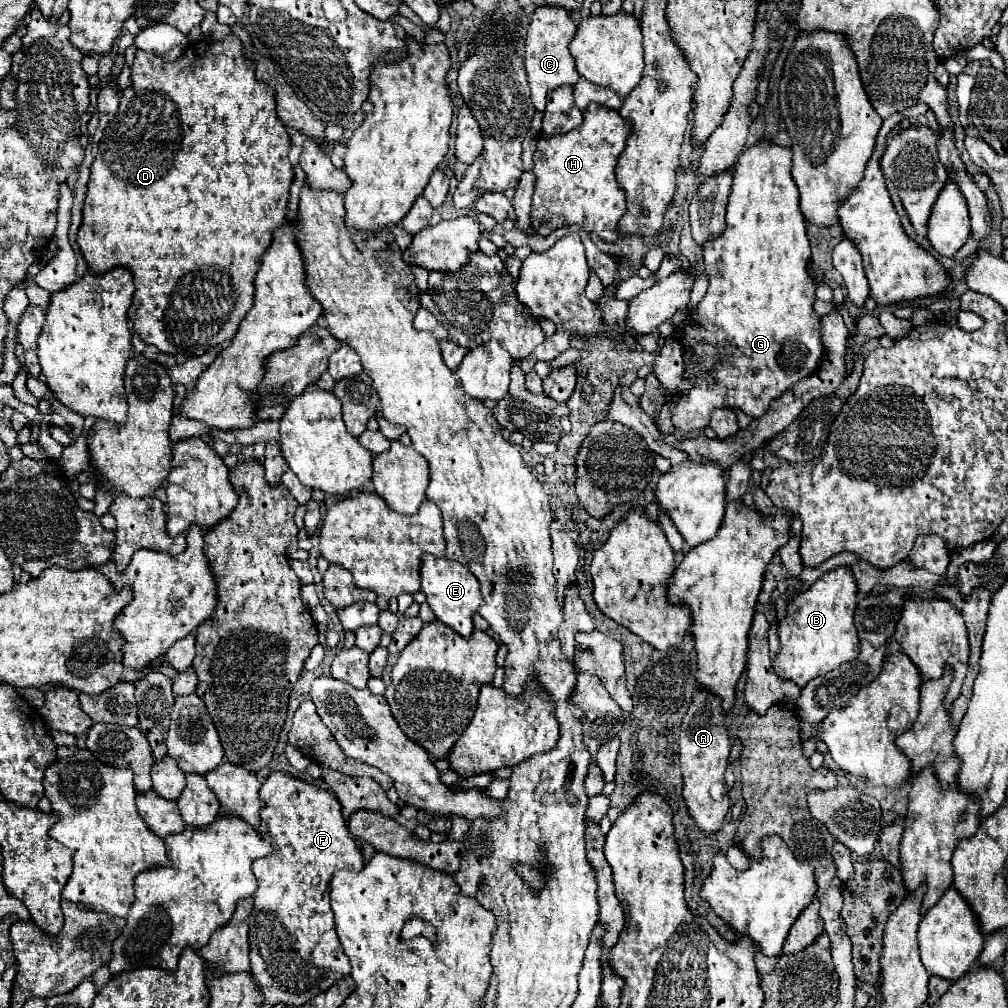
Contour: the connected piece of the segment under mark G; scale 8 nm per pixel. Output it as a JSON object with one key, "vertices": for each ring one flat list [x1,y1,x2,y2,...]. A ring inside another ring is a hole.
{"vertices":[[759,142,753,148,749,148,743,156,739,156,739,162,735,164,733,170,733,186,731,186,731,194,729,194,729,204,727,204,727,220,725,220,725,230,717,236,711,238,709,242,705,242,703,246,703,270,709,278,709,290,703,296,703,300,697,304,695,310,691,310,685,318,685,322,681,324,679,332,673,334,673,338,677,338,683,346,683,358,685,358,685,370,683,370,683,380,689,380,693,384,693,388,689,392,681,392,681,396,673,402,671,408,671,420,675,430,681,432,703,432,709,426,711,420,711,412,717,408,729,408,729,410,741,410,751,418,759,418,767,412,769,404,779,398,781,394,785,394,787,390,791,390,793,384,797,384,799,380,811,376,819,364,821,358,825,356,827,348,823,346,821,340,821,320,819,314,813,310,813,302,815,302,815,280,809,274,809,262,811,262,811,246,807,240,807,230,805,230,805,218,799,210,799,190,791,178,791,150,789,148,779,148,775,144,769,142]]}

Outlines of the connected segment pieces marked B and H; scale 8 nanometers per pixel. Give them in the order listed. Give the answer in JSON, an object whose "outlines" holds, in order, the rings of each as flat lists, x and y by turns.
{"outlines":[[[835,568,823,574,807,592,795,594,789,600,787,616,777,626,779,652,773,660,773,670,783,680,797,682,803,688,809,680,851,662,859,654,859,638,853,626,857,606,857,586,849,578,849,570]],[[591,102,583,112,583,124,567,134,537,138,535,176,537,186,531,204,531,226,541,236,549,236,561,226,577,224,585,232,595,232,607,242,617,240,617,222,625,214,625,194,615,180,615,164,625,150,629,126,607,106]]]}

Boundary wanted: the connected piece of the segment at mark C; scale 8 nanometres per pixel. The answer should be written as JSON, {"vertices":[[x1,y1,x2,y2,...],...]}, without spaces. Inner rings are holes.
{"vertices":[[541,6,533,12,531,24,527,26,527,38,525,38,525,72,531,86,531,98,535,104,535,110,545,110,545,96,549,90,555,90,565,84,575,84,579,80,579,74,575,70,575,60,569,52,569,42,573,40,577,26,573,24,569,12,561,6]]}

